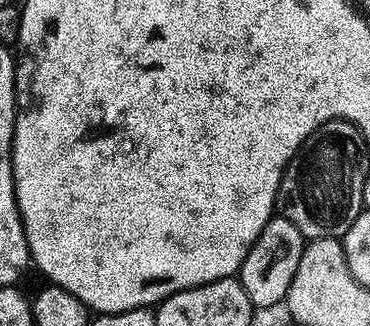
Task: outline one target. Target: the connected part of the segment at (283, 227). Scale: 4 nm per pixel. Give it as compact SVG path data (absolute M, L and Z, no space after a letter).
M278 214L272 215L265 230L257 234L257 242L253 242L237 273L238 282L245 294L249 294L252 306L256 309L271 308L274 304L282 305L286 301L293 274L297 274L297 265L301 262L304 243L304 236L297 230L297 226L293 226L293 222Z

